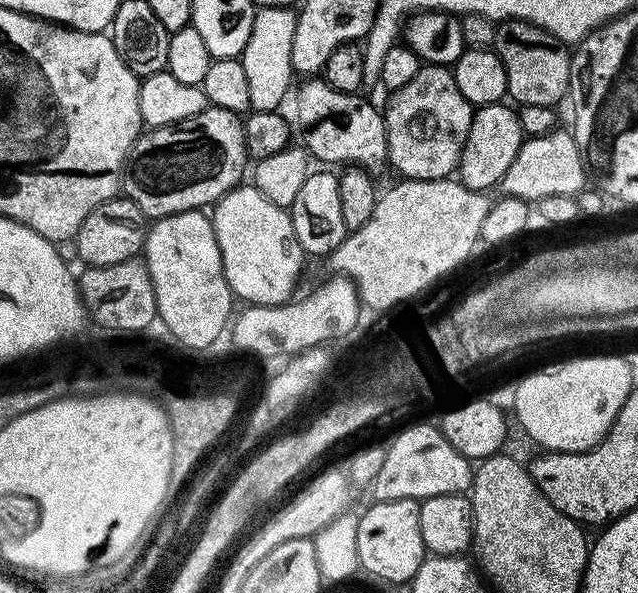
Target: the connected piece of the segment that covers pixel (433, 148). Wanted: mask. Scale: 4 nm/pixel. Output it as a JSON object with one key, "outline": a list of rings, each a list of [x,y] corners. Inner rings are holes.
{"outline":[[[413,82],[413,83],[409,83],[408,85],[404,85],[404,89],[400,89],[399,91],[393,92],[393,94],[391,94],[389,96],[389,98],[390,98],[390,111],[388,110],[389,118],[387,118],[387,121],[386,121],[386,130],[387,130],[390,138],[391,138],[391,140],[394,140],[394,142],[391,142],[391,145],[390,145],[390,157],[389,157],[388,161],[392,167],[394,165],[395,169],[399,171],[397,173],[399,176],[405,177],[407,179],[441,179],[447,173],[453,172],[455,170],[455,168],[457,168],[457,166],[458,166],[458,162],[460,161],[460,157],[462,156],[462,144],[464,144],[468,141],[468,129],[470,128],[470,120],[472,118],[472,105],[468,102],[468,100],[465,99],[465,97],[463,97],[463,95],[460,93],[460,89],[458,87],[450,85],[450,86],[447,86],[448,87],[447,91],[445,91],[445,89],[442,87],[438,87],[434,91],[434,87],[432,84],[430,84],[430,83],[422,83],[421,84],[421,83],[422,82],[419,82],[419,83]],[[434,95],[436,98],[438,98],[438,103],[440,106],[442,106],[443,113],[446,114],[446,127],[447,127],[447,129],[450,130],[452,134],[458,135],[458,139],[452,140],[451,143],[441,143],[441,141],[438,139],[432,140],[431,143],[421,143],[421,141],[418,139],[414,139],[414,140],[406,139],[403,141],[403,143],[398,143],[398,138],[400,138],[401,135],[414,135],[417,133],[418,127],[422,131],[426,131],[429,129],[429,127],[430,127],[429,121],[426,119],[422,119],[422,118],[425,117],[426,106],[428,106],[429,103],[433,101]]]}

